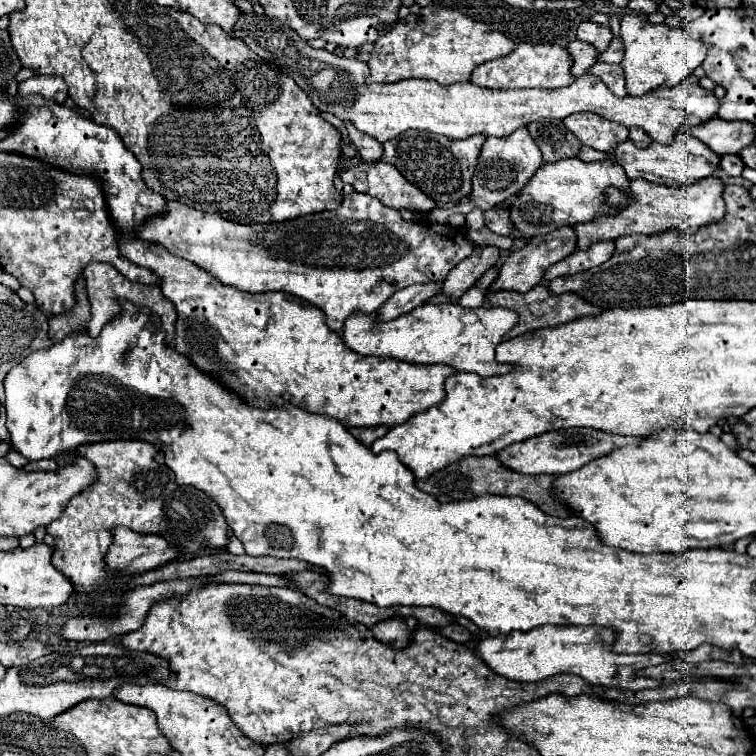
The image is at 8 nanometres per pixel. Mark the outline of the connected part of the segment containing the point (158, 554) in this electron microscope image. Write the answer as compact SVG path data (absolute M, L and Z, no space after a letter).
M115 527L115 539L107 551L107 565L127 575L145 573L177 557L177 547L159 535L141 535L127 527Z

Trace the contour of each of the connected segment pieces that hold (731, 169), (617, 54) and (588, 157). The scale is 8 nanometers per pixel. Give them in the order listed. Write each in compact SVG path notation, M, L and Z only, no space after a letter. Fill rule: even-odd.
M721 155L721 169L731 175L731 177L739 177L743 171L743 161L739 155Z
M613 39L609 47L603 53L599 53L599 63L621 63L621 59L623 59L621 39Z
M581 147L581 153L579 153L579 159L583 159L583 161L605 161L607 157L609 157L609 153L601 153L591 147Z

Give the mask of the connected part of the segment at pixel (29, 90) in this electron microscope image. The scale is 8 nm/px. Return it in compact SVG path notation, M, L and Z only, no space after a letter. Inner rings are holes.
M31 77L19 85L19 99L41 95L45 99L53 99L55 103L63 103L67 99L67 85L59 77Z

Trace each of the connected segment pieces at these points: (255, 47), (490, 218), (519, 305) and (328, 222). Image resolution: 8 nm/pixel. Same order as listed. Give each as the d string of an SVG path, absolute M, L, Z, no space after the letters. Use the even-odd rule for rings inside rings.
M241 15L233 37L243 39L253 53L277 63L295 83L311 93L319 111L329 111L343 121L351 121L359 131L375 137L379 143L395 139L407 129L427 129L449 139L467 139L475 133L507 137L515 129L539 119L563 119L571 113L591 111L625 127L641 127L657 143L671 143L683 125L699 125L717 115L713 91L699 85L679 83L671 89L659 87L643 97L617 97L595 75L581 75L563 89L481 89L473 83L455 83L441 87L435 81L403 79L397 83L367 83L369 67L363 61L347 59L325 49L311 49L305 39L277 19L259 15Z
M493 207L493 209L485 211L485 227L489 227L493 233L509 235L511 229L513 229L511 219L509 219L509 211L499 209L499 207Z
M545 283L535 285L525 295L513 293L513 291L495 291L495 293L489 293L487 299L489 299L491 307L505 307L505 309L513 309L513 311L519 313L519 325L509 331L507 339L515 339L515 337L521 337L525 333L533 333L533 331L543 329L543 327L557 327L557 325L569 323L569 321L579 319L579 317L595 317L595 315L601 313L601 309L597 309L595 305L583 301L583 297L579 297L575 293L553 295Z
M359 191L347 195L341 207L335 211L313 213L283 223L273 221L267 225L237 225L225 221L219 215L201 215L201 211L197 209L191 209L175 201L167 201L163 213L147 219L141 227L137 227L137 237L143 241L163 245L173 255L199 265L217 281L233 285L241 291L285 291L299 299L305 299L325 311L327 325L333 331L341 331L345 319L351 317L355 311L375 313L381 307L381 303L385 303L395 291L407 285L441 283L455 265L459 265L475 251L475 245L467 239L465 227L405 221L399 211L385 207L383 203L379 203L379 199ZM369 249L373 251L371 257L367 257Z

